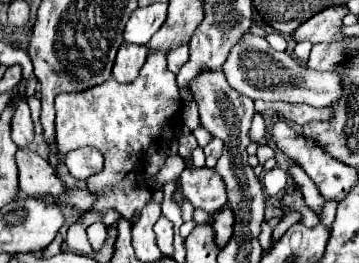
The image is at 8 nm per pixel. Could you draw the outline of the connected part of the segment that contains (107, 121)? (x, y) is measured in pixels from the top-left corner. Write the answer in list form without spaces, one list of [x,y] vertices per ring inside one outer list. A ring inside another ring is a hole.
[[[155,51],[149,53],[145,65],[141,67],[141,73],[131,83],[117,83],[113,79],[105,81],[103,85],[97,85],[93,89],[87,89],[85,93],[63,93],[55,97],[55,125],[57,125],[57,145],[61,153],[69,153],[71,149],[79,147],[95,147],[105,157],[105,169],[101,173],[87,179],[87,187],[91,193],[97,195],[93,211],[103,213],[107,209],[117,209],[123,219],[133,219],[135,213],[139,213],[151,199],[152,191],[139,183],[137,174],[143,168],[137,168],[145,162],[145,153],[151,145],[157,145],[157,139],[161,139],[161,133],[167,125],[177,125],[177,115],[181,111],[181,95],[175,83],[175,73],[167,69],[167,53]]]

